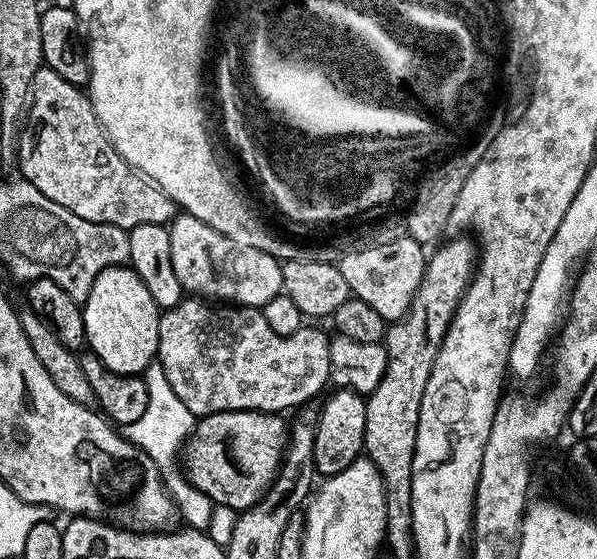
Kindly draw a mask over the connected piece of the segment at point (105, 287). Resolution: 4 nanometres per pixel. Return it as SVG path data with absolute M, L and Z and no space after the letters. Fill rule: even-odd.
M110 265L97 278L84 303L88 348L111 371L141 375L155 361L159 343L159 310L132 267Z

